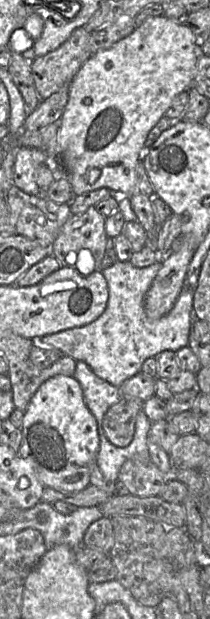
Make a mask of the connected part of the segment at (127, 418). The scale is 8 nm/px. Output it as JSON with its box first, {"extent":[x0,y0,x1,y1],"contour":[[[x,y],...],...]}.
{"extent":[103,397,144,447],"contour":[[[122,397],[112,405],[103,418],[103,429],[109,441],[117,447],[126,447],[133,440],[135,422],[144,402]]]}

